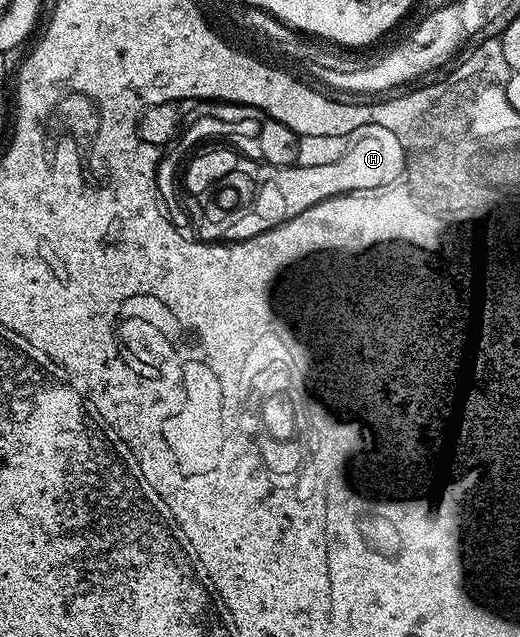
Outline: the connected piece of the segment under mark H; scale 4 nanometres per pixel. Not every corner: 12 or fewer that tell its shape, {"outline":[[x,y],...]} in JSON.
{"outline":[[367,123],[337,159],[277,167],[247,239],[314,205],[395,183],[402,141]]}

